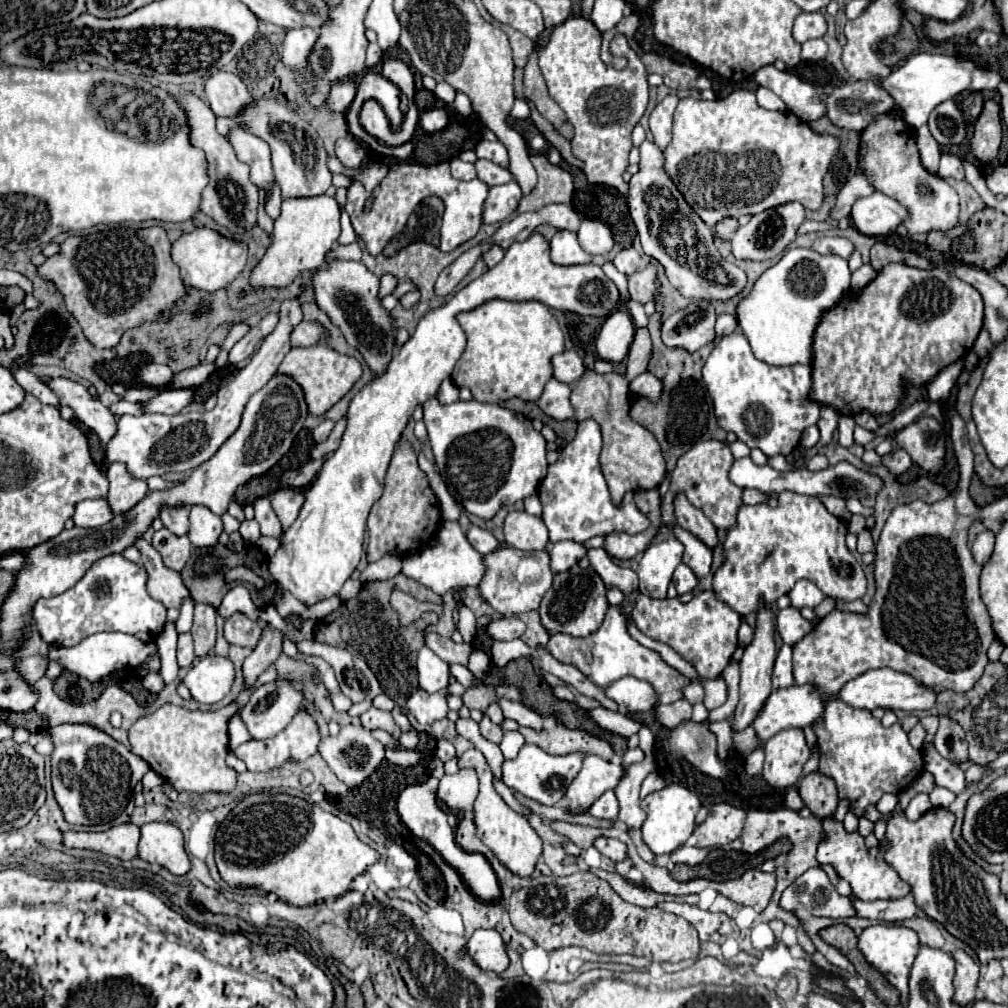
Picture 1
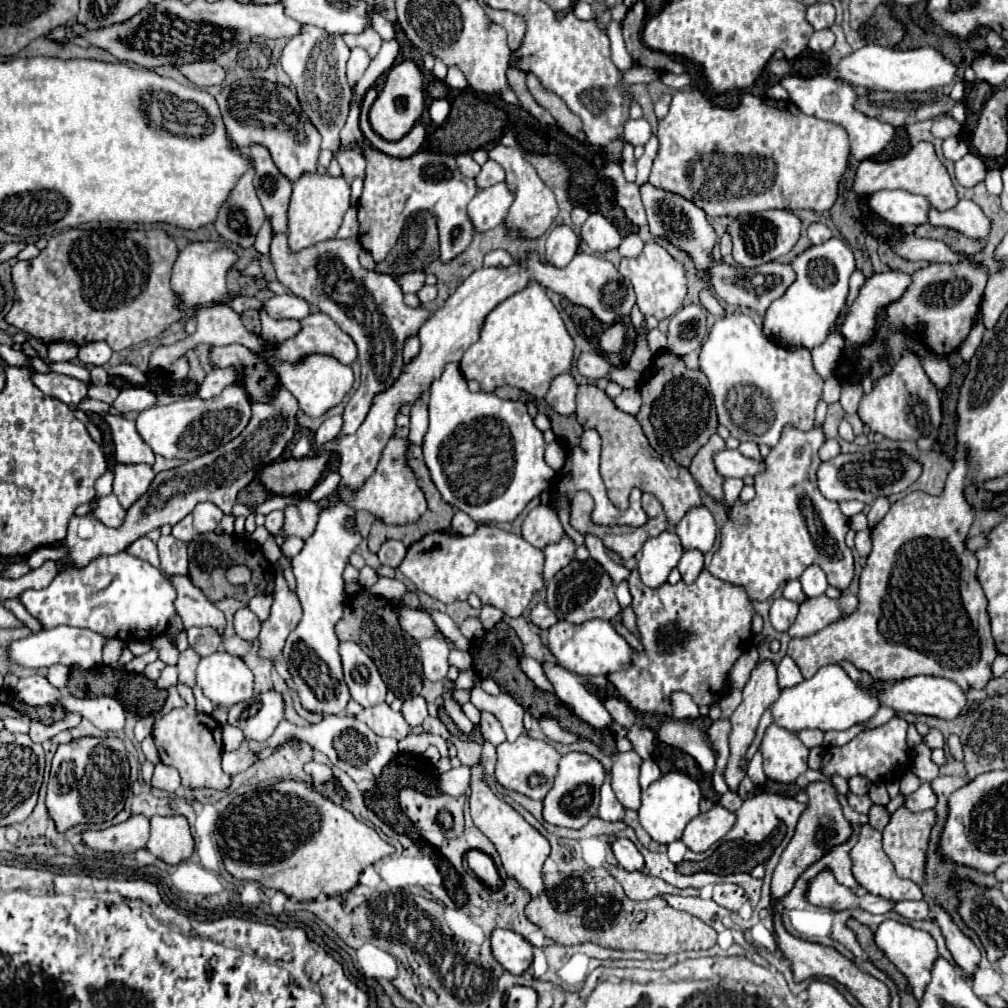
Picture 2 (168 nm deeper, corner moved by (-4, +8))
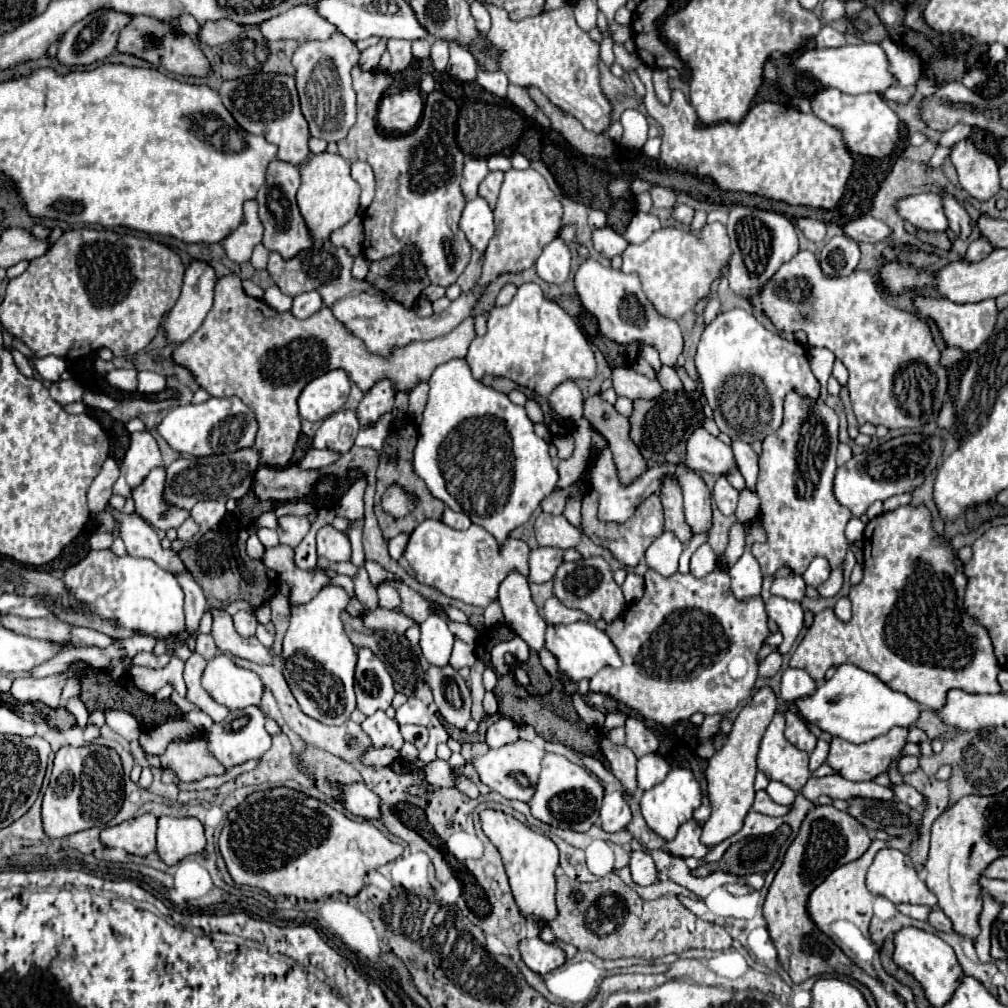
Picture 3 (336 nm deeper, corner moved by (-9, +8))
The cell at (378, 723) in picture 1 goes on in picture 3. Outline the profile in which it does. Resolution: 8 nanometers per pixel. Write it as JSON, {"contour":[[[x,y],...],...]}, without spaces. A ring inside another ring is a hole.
{"contour":[[[378,710],[376,714],[368,716],[364,722],[362,722],[362,730],[370,736],[370,740],[378,746],[386,744],[386,746],[392,746],[396,750],[402,748],[404,744],[404,738],[400,734],[400,726],[396,720],[388,718],[386,712]]]}

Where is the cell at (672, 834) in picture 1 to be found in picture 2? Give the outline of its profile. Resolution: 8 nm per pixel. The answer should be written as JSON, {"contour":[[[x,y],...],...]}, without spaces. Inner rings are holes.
{"contour":[[[667,772],[647,790],[641,792],[639,822],[655,842],[659,844],[675,842],[681,838],[687,822],[699,814],[699,800],[701,800],[701,790],[693,778],[689,778],[683,772]]]}

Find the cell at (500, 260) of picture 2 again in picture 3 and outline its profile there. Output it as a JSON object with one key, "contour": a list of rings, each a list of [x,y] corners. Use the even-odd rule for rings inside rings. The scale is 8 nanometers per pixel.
{"contour":[[[510,282],[510,284],[504,284],[504,288],[500,290],[500,294],[498,294],[498,298],[496,298],[496,304],[498,304],[498,306],[508,304],[508,302],[512,300],[512,296],[516,294],[516,288],[518,288],[518,286],[512,284],[512,282]]]}

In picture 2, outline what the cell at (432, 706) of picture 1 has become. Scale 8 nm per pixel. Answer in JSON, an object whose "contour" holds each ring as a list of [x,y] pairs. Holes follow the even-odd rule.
{"contour":[[[413,696],[413,698],[407,698],[401,706],[401,714],[403,718],[407,720],[407,724],[411,728],[415,726],[421,726],[423,720],[427,718],[427,702],[421,698],[421,696]]]}

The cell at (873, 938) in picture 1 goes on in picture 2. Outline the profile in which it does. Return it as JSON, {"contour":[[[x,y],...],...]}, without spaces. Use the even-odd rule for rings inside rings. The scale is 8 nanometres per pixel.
{"contour":[[[885,920],[885,922],[881,922],[881,926],[875,932],[875,942],[883,950],[883,954],[897,966],[897,970],[907,976],[907,980],[913,988],[913,996],[917,1000],[921,1000],[927,984],[931,982],[933,964],[939,958],[937,944],[931,938],[931,934],[925,932],[925,930],[915,930],[909,924],[901,924],[897,920]]]}

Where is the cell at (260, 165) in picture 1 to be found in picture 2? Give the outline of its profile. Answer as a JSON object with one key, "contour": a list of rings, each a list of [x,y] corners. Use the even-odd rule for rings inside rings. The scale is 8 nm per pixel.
{"contour":[[[251,146],[249,154],[255,162],[255,192],[261,200],[267,220],[271,222],[271,234],[287,234],[287,206],[293,184],[277,170],[269,150],[263,146]]]}

